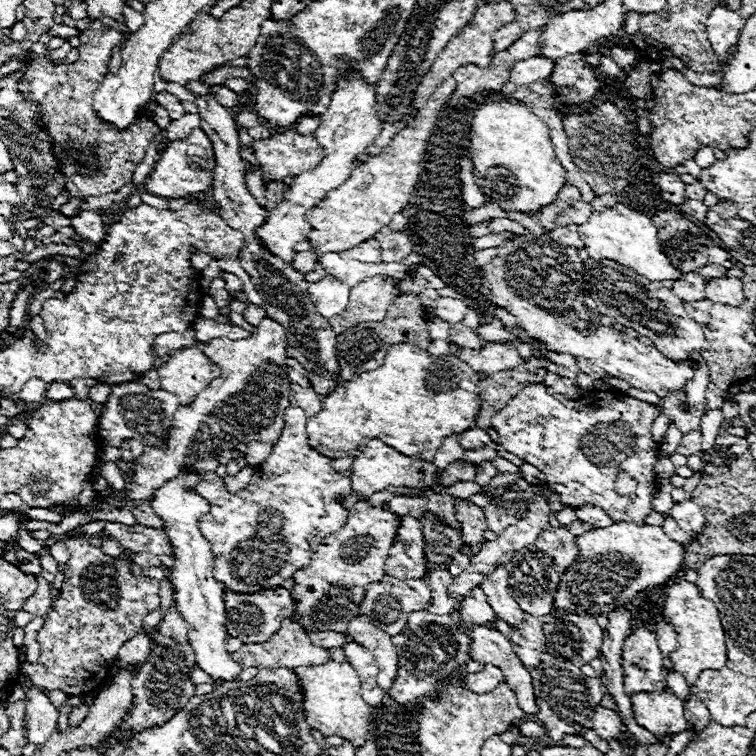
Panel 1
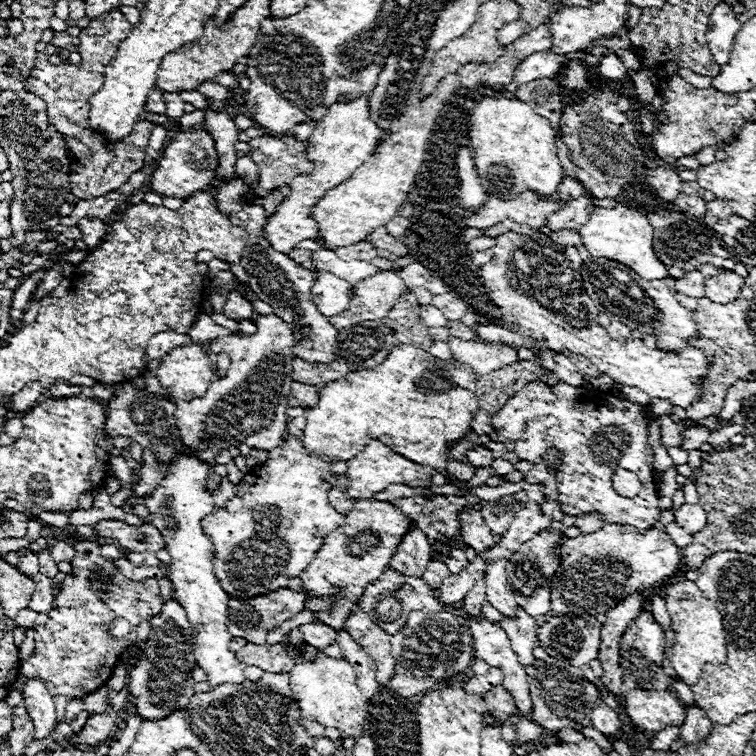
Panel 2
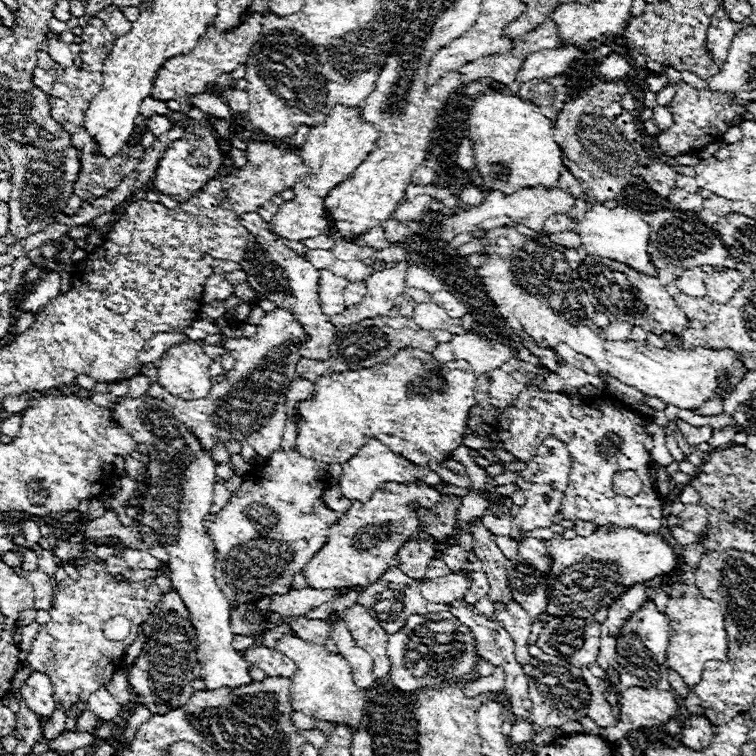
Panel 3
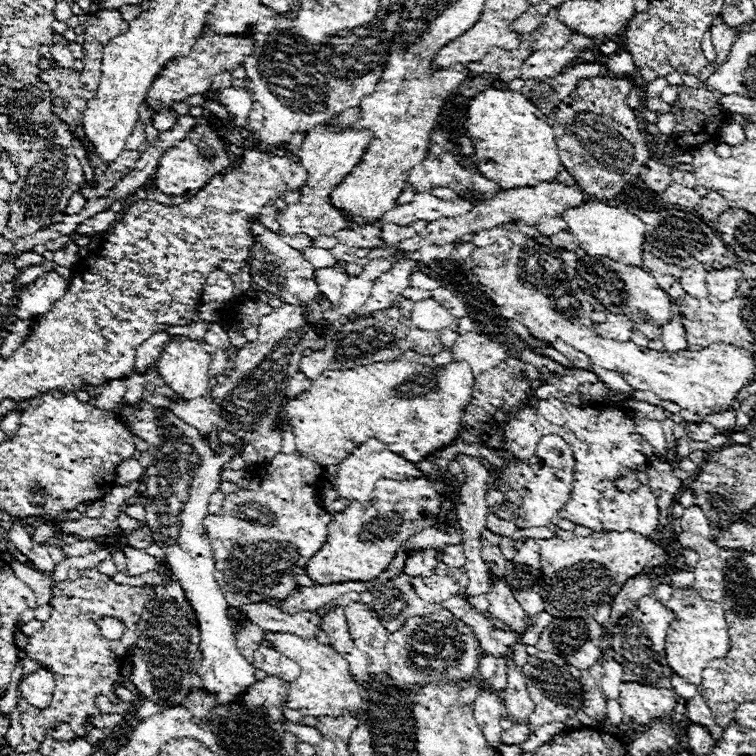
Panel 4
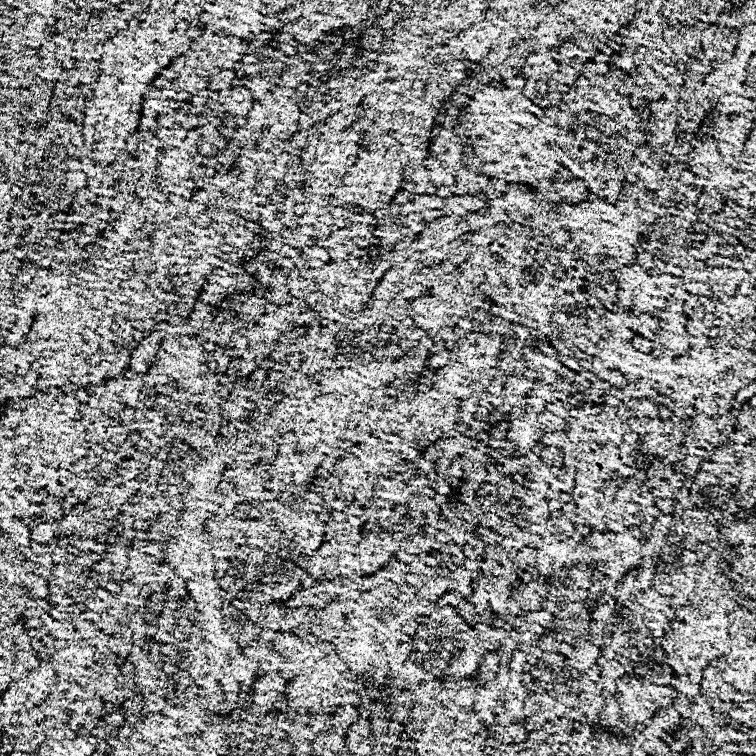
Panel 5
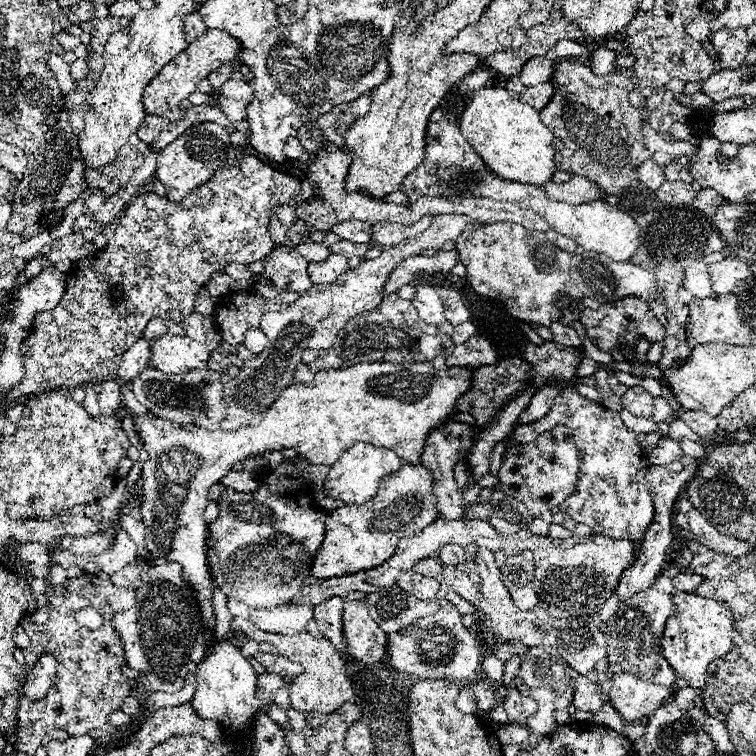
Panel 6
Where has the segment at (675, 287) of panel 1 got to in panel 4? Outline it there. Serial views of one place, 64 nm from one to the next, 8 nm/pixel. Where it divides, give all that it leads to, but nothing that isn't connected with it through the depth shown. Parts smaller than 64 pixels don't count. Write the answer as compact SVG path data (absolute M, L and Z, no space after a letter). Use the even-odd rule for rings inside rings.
M696 264L692 268L686 268L680 276L680 286L686 290L686 294L690 296L698 296L698 298L704 298L708 296L708 290L706 290L706 270L702 264Z

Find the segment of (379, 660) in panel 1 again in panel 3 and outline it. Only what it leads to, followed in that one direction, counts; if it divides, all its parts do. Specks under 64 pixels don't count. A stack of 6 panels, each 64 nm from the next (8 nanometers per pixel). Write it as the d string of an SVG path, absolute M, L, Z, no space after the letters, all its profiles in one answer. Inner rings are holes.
M354 604L354 606L346 608L342 612L342 618L344 618L346 626L350 628L350 634L354 636L354 642L372 656L374 676L378 676L378 678L388 676L388 672L392 668L392 662L386 654L388 632L360 604Z

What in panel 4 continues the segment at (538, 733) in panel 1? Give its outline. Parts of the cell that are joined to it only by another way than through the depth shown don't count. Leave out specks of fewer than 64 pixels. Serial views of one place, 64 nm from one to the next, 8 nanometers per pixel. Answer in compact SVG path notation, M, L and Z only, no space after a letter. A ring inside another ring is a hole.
M518 722L508 732L502 732L502 742L504 744L522 744L522 742L528 740L530 732L532 730L530 730L530 726L526 722Z

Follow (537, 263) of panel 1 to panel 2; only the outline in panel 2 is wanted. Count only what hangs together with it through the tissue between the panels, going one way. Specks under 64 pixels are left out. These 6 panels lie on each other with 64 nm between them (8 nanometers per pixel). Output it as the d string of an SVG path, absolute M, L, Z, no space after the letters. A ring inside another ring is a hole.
M506 232L496 236L492 252L494 258L480 268L484 286L490 290L490 300L502 314L514 316L520 332L534 338L540 348L580 354L612 380L636 386L652 398L666 398L674 406L688 408L692 402L700 400L702 388L696 386L696 380L700 376L706 378L710 366L702 350L686 348L680 352L662 352L658 348L646 348L642 340L610 338L606 328L596 322L598 310L584 290L580 272L566 272L566 268L562 268L562 260L558 260L558 256L562 256L562 246L554 244L546 234L534 232L526 236Z

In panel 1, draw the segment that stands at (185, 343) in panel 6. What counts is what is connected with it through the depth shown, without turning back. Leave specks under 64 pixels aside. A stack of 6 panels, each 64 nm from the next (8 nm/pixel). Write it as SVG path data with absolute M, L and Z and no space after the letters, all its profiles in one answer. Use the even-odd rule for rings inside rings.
M190 346L172 352L158 374L162 390L172 392L180 404L190 404L216 378L216 368L200 348Z

